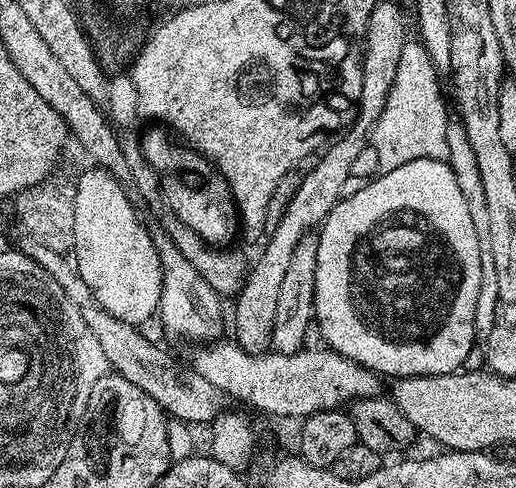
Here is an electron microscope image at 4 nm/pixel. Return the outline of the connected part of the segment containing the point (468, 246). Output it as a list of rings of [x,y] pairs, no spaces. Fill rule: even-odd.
[[[413,159],[393,171],[379,173],[374,179],[368,180],[367,185],[358,191],[357,195],[338,201],[331,214],[321,222],[317,236],[319,246],[317,247],[317,275],[315,276],[314,320],[317,322],[317,329],[319,325],[320,335],[327,340],[324,342],[330,348],[384,378],[428,377],[462,370],[465,357],[477,340],[473,311],[477,307],[477,291],[481,291],[481,254],[477,251],[477,231],[473,231],[473,218],[469,215],[469,203],[465,203],[465,195],[461,195],[461,187],[457,187],[457,179],[446,161]]]

